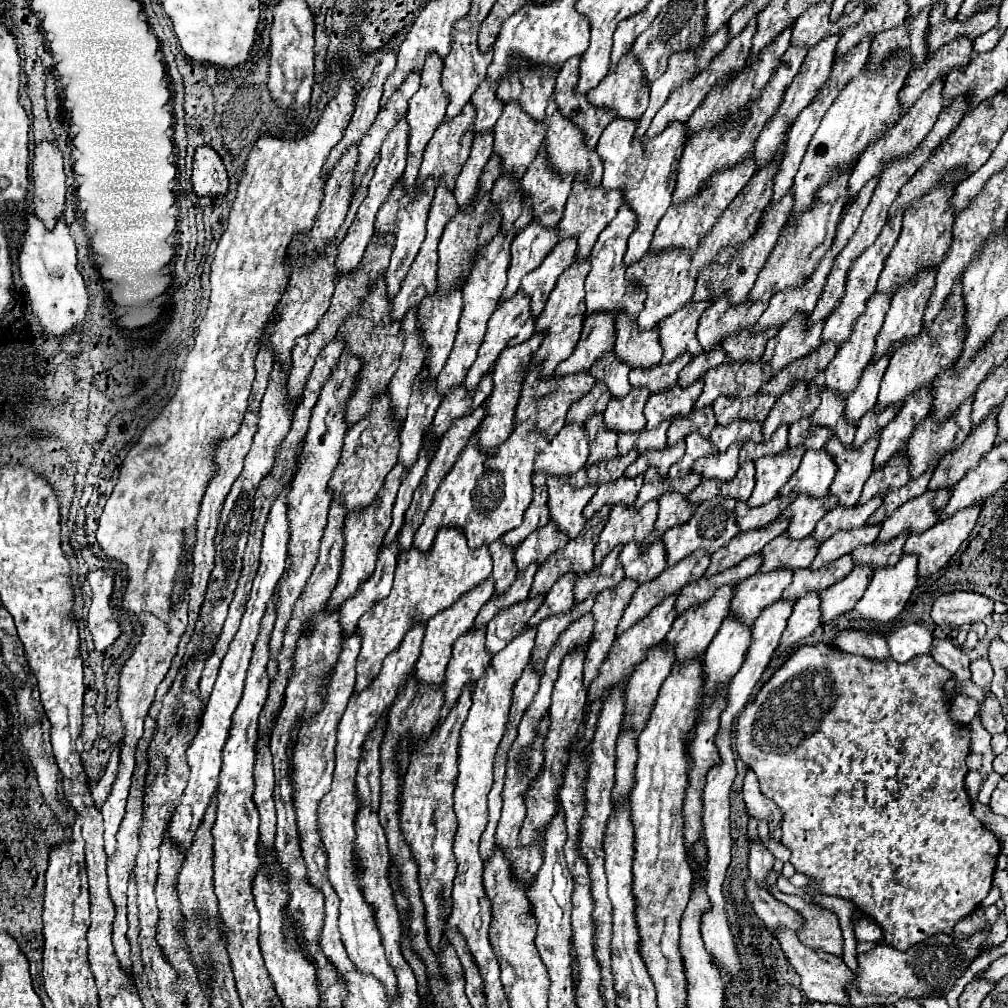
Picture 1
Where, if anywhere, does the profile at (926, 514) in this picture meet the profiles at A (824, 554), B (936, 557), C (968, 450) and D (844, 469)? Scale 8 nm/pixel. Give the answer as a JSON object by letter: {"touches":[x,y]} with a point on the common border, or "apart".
{"A":{"touches":[878,533]},"B":{"touches":[924,530]},"C":{"touches":[938,490]},"D":"apart"}

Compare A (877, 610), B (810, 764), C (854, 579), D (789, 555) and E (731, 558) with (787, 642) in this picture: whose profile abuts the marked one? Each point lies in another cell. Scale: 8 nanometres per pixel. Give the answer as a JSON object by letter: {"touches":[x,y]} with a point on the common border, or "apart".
{"A":"apart","B":{"touches":[787,657]},"C":{"touches":[819,608]},"D":"apart","E":"apart"}

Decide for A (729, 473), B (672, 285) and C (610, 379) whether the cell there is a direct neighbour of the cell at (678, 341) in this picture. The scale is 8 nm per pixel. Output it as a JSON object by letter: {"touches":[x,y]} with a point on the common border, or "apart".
{"A":"apart","B":{"touches":[673,313]},"C":"apart"}

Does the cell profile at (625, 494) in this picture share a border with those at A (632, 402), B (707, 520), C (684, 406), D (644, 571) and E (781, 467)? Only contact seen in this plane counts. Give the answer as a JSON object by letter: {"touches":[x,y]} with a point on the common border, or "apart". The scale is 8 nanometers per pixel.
{"A":"apart","B":"apart","C":"apart","D":"apart","E":"apart"}

